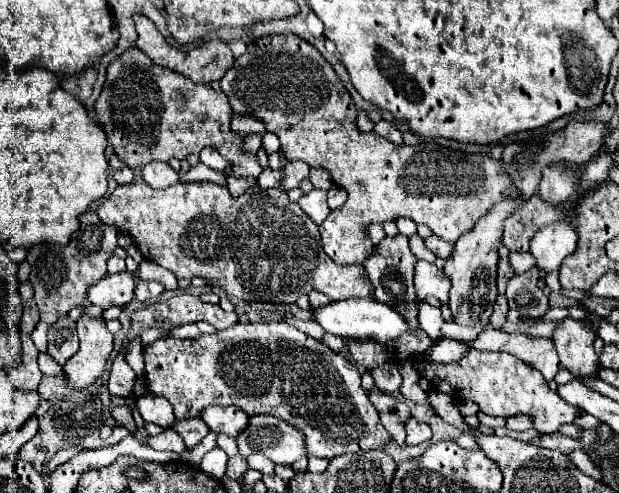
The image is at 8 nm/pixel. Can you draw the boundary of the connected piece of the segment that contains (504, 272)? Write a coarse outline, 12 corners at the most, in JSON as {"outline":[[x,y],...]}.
{"outline":[[499,259],[497,291],[505,293],[505,283],[513,275],[507,259]]}

